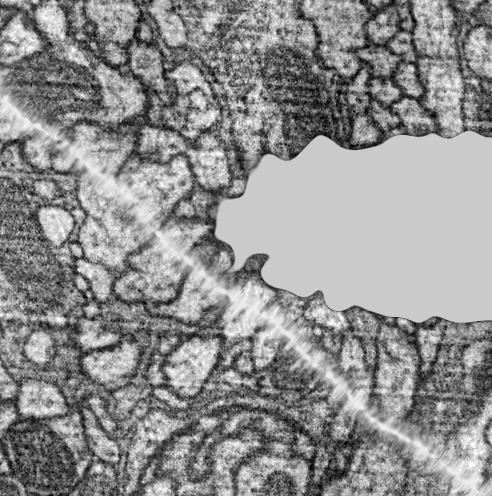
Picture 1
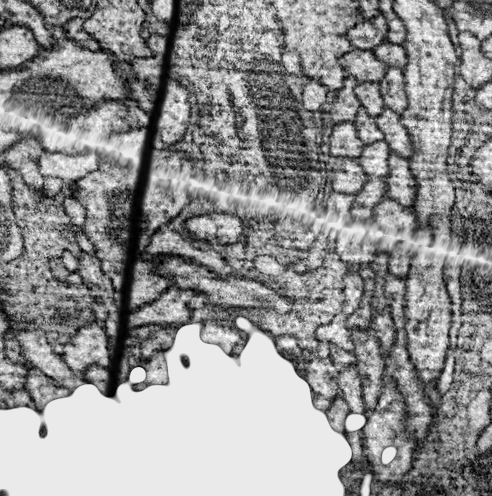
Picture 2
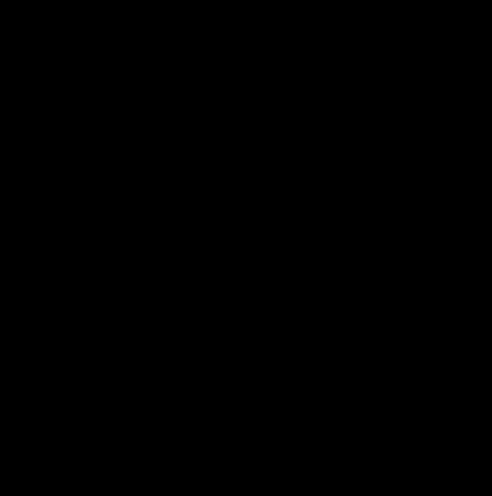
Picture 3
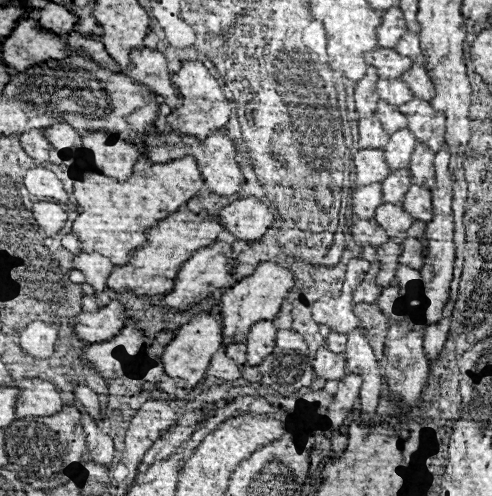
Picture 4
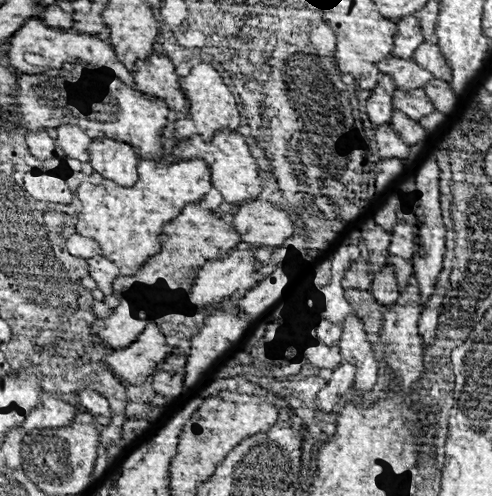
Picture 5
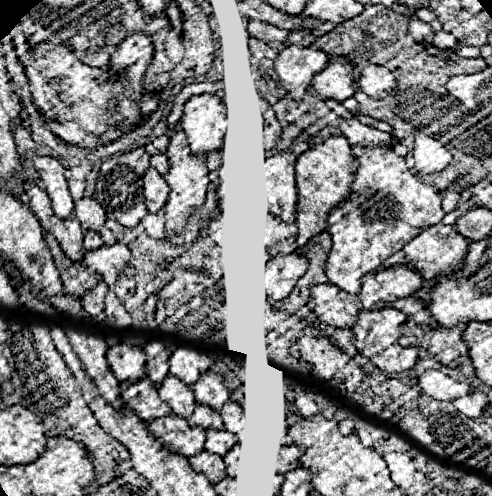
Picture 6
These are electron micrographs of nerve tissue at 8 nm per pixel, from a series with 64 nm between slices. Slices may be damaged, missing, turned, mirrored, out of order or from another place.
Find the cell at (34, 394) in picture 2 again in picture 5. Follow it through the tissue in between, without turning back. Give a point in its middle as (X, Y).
(54, 412)

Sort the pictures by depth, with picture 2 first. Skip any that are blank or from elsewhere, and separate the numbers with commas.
2, 6, 1, 4, 5

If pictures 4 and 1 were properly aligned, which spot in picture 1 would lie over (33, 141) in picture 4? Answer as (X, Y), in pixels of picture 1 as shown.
(40, 144)

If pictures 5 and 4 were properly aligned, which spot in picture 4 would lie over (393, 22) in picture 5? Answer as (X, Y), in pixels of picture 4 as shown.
(381, 12)

